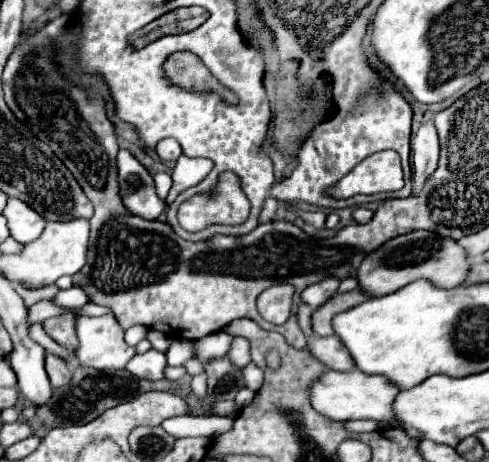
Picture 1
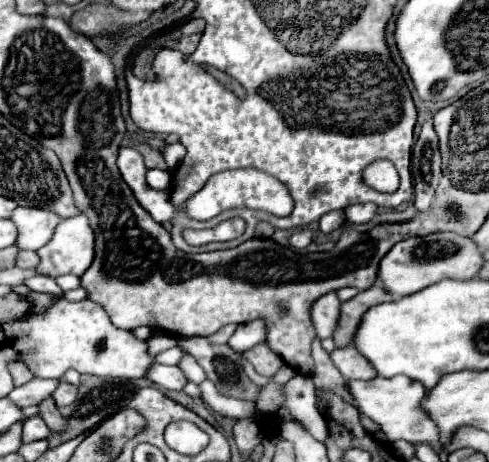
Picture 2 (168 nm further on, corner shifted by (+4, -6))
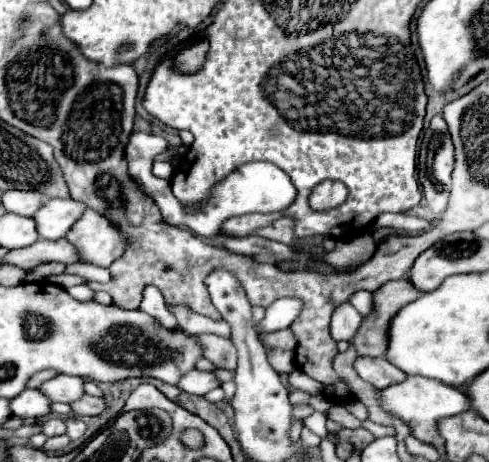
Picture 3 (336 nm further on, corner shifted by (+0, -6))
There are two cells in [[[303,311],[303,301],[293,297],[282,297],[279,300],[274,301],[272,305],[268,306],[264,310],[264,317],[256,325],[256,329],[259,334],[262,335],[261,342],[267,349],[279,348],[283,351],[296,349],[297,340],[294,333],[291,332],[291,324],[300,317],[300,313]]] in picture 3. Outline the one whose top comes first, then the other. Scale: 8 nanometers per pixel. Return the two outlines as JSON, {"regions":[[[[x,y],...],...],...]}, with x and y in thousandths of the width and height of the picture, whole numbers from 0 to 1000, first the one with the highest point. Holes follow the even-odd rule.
{"regions":[[[[577,643],[540,671],[540,686],[524,703],[536,727],[595,708],[620,673],[620,652],[599,643]]],[[[595,708],[542,723],[534,729],[534,740],[546,755],[571,753],[589,760],[607,751],[607,736],[595,719]]]]}

